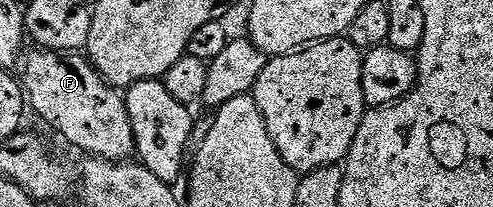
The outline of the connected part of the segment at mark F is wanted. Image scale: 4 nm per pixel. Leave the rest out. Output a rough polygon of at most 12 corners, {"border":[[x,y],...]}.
{"border":[[38,49],[24,96],[83,154],[135,156],[126,98],[81,52]]}

